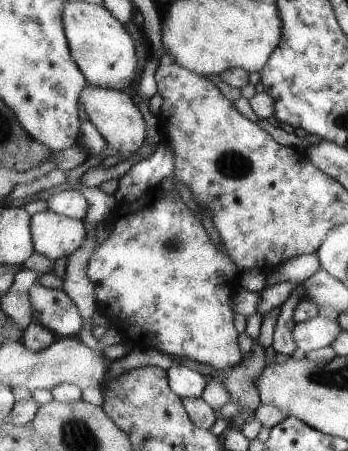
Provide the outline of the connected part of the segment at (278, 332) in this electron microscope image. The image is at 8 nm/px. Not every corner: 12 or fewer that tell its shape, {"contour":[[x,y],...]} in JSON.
{"contour":[[296,285],[274,333],[276,353],[289,357],[298,347],[293,339],[294,313],[302,294]]}

